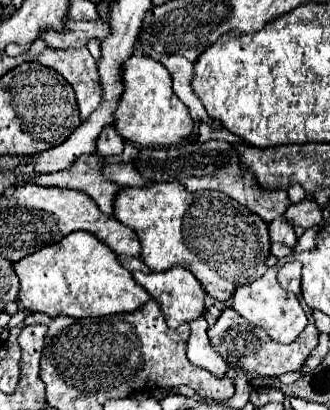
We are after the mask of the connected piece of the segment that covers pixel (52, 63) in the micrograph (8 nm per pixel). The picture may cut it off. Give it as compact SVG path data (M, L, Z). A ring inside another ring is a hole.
M87 48L83 50L47 50L35 62L53 68L63 74L63 78L73 86L79 98L81 120L85 122L93 110L97 110L97 100L103 100L103 88L99 84L99 70L95 58ZM87 98L87 100L85 100Z

